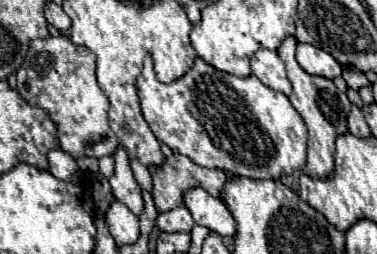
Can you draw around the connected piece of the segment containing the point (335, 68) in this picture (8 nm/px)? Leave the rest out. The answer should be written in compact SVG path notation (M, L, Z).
M298 43L296 61L310 75L320 75L320 77L326 77L326 79L334 79L342 73L340 63L330 53L322 51L314 45L308 45L308 43Z

